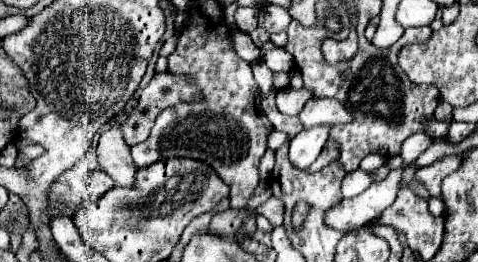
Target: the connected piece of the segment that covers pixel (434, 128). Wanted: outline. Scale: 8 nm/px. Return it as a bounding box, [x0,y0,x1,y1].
[425,117,451,137]

